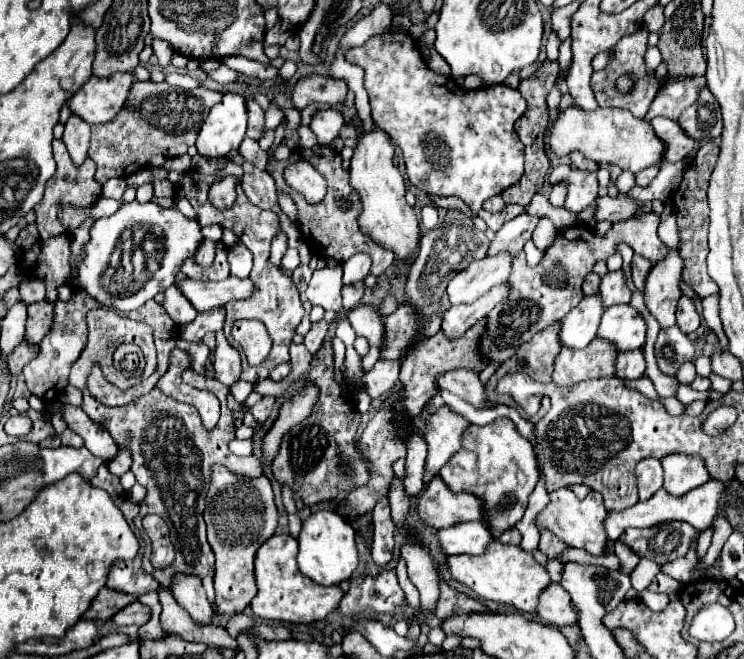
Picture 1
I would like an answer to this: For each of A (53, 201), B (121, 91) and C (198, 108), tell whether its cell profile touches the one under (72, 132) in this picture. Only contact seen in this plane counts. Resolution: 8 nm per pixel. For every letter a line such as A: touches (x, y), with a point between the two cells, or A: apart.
A: touches (70, 155)
B: touches (81, 118)
C: touches (89, 140)

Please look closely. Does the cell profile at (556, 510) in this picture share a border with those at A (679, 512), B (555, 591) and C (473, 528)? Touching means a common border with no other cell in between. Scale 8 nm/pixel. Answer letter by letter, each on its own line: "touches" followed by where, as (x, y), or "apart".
A: touches (605, 528)
B: apart
C: apart

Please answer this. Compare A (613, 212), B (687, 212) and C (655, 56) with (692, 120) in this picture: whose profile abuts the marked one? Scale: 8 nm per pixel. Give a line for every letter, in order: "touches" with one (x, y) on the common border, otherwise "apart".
A: apart
B: touches (709, 140)
C: apart

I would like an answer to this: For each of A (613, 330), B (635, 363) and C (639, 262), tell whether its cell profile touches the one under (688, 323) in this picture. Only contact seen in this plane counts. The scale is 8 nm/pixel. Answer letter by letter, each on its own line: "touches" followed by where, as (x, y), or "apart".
A: apart
B: apart
C: apart

